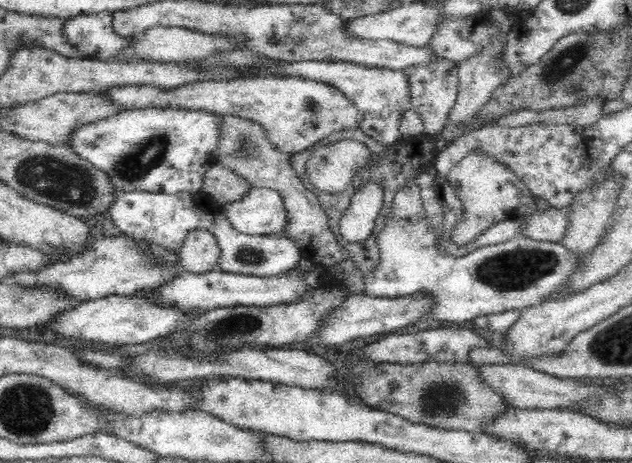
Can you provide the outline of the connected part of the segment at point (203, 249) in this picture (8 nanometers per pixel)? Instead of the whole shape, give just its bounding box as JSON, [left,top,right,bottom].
[177,229,221,272]

